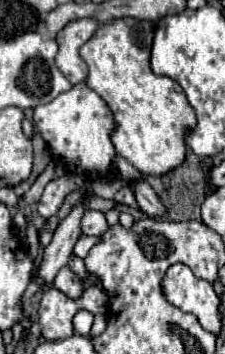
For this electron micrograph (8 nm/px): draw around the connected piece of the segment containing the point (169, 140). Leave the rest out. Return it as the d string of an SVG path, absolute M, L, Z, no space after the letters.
M117 18L109 24L101 24L93 38L89 38L81 46L81 58L89 66L87 86L93 88L107 104L107 108L113 114L115 128L111 132L111 142L125 160L129 160L141 174L161 176L173 168L177 168L185 160L185 130L195 126L195 114L183 94L183 88L165 76L155 76L149 68L149 56L151 56L151 42L153 42L155 26L147 20L137 18Z

